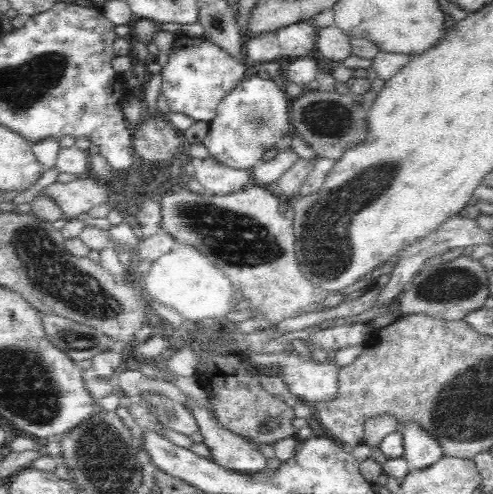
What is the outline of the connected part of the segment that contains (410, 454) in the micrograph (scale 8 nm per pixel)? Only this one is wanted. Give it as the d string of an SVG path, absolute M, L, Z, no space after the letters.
M408 423L401 434L404 436L404 458L410 472L424 470L438 462L442 456L442 447L416 423Z

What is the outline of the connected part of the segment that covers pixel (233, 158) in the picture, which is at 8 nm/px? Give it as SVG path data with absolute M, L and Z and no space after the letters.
M252 76L242 79L220 102L216 116L208 122L208 133L203 140L208 154L222 164L251 172L263 160L264 152L292 132L290 105L280 83L273 79Z

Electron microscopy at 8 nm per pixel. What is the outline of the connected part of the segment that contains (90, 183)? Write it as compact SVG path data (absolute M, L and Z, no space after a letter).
M76 178L62 183L56 181L45 188L63 210L64 219L76 219L80 214L88 213L95 206L106 204L110 200L110 190L96 178Z

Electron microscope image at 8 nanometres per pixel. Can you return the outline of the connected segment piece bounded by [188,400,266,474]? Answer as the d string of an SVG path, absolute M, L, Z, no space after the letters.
M194 400L188 409L200 426L200 434L204 437L203 443L210 451L209 458L216 464L244 474L264 470L266 459L258 449L222 428L198 401Z

